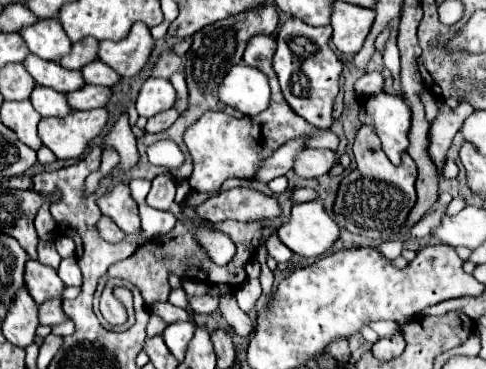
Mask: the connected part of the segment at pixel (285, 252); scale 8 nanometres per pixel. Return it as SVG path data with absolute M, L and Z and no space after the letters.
M271 234L265 246L267 246L267 252L269 252L277 262L289 262L289 258L293 256L293 252L279 240L277 234Z

